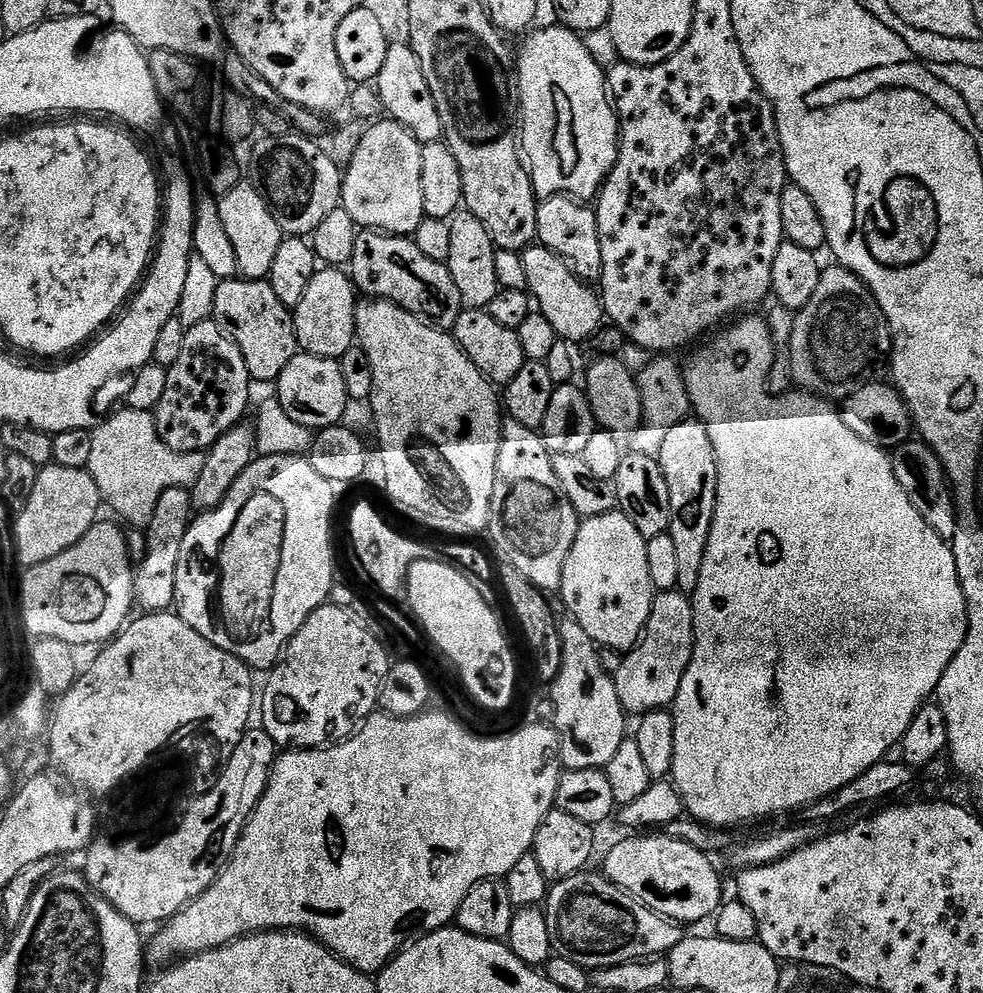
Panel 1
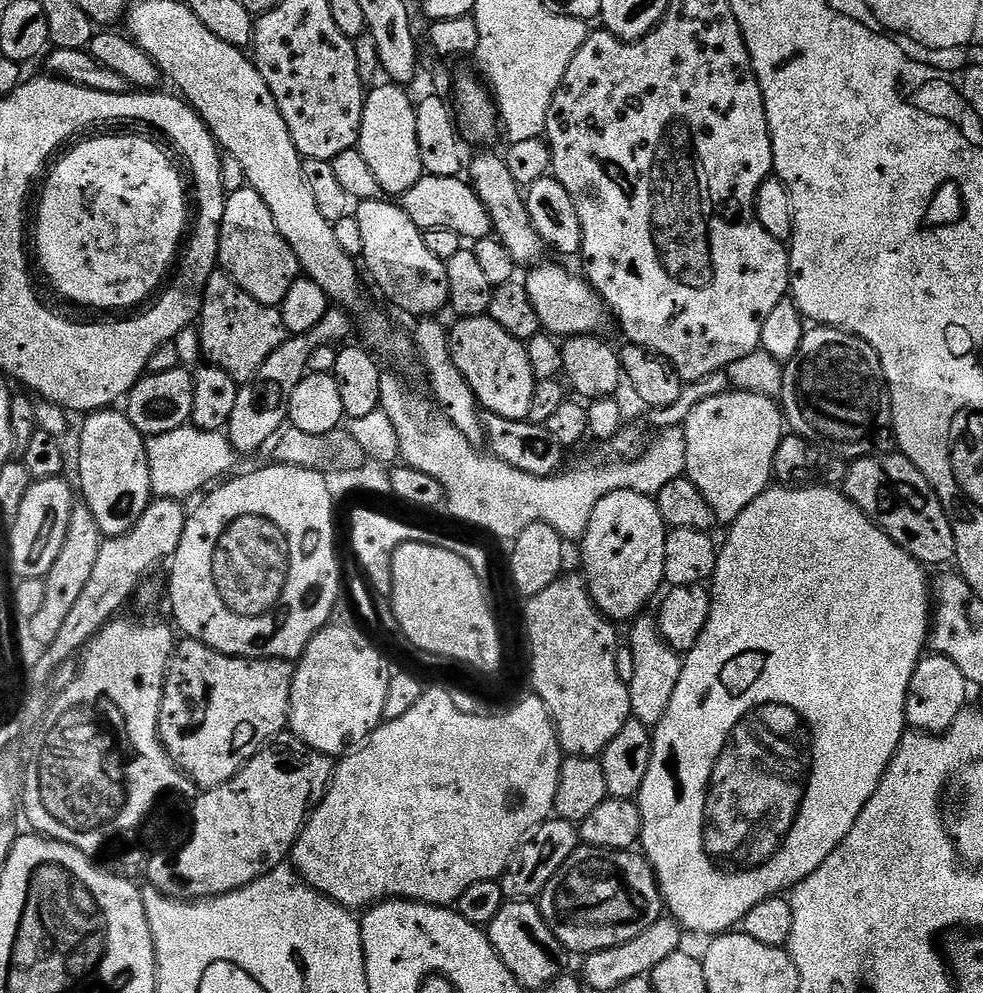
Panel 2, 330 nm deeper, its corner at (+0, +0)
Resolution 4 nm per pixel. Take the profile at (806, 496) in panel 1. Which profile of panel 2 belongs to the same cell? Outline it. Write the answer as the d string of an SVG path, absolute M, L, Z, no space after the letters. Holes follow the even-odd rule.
M796 486L768 487L763 494L754 498L754 502L750 502L750 506L746 506L746 510L742 510L742 514L738 514L738 518L727 529L728 537L725 538L724 544L722 540L719 545L716 553L716 569L710 581L712 594L710 618L706 618L706 626L702 630L696 645L683 657L684 669L678 678L678 686L674 690L674 698L670 698L670 706L662 717L662 722L658 722L652 732L650 770L646 770L646 782L642 782L642 790L638 797L640 813L642 814L640 844L642 845L643 855L647 856L648 861L652 863L652 869L656 872L656 879L660 881L660 892L664 896L667 911L672 919L678 921L681 928L689 933L712 932L711 934L723 934L735 929L737 925L744 921L746 914L750 914L750 910L754 910L754 906L758 906L758 902L762 902L771 896L781 895L785 890L795 888L807 876L814 874L814 870L818 870L818 866L822 866L822 862L826 862L826 858L830 858L830 854L834 854L834 850L844 841L846 834L850 834L854 822L858 822L858 814L862 814L862 806L866 806L866 802L870 802L874 790L878 790L878 782L882 782L882 774L886 774L890 762L898 750L900 740L906 731L904 711L906 710L906 694L910 686L910 678L914 678L914 670L919 666L922 657L925 655L926 645L928 644L928 633L932 626L932 613L934 611L934 592L930 587L930 576L928 580L929 569L921 564L920 561L915 560L902 546L898 546L898 542L894 542L894 538L890 538L890 534L882 531L850 497L844 495L839 487L792 487Z

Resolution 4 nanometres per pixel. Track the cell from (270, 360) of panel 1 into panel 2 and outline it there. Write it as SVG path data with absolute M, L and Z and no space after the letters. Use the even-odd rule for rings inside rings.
M223 270L213 272L206 282L198 331L203 359L217 364L238 382L254 378L262 362L266 362L266 358L270 358L270 354L274 354L274 350L278 350L289 337L279 307L250 298L250 294L246 294L246 290L236 285Z

